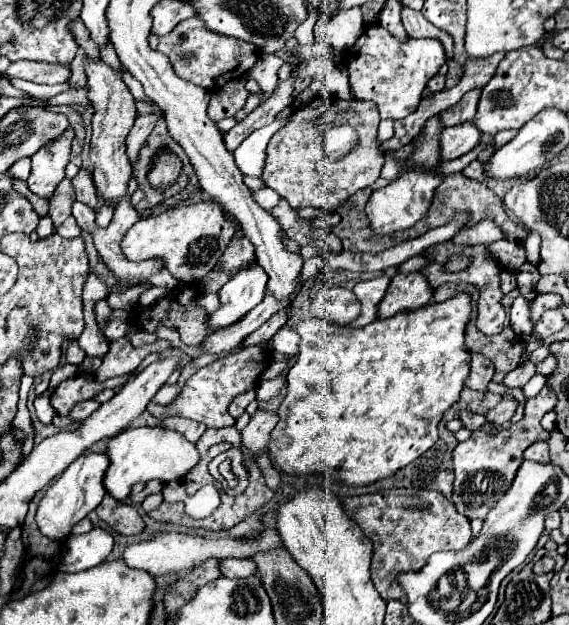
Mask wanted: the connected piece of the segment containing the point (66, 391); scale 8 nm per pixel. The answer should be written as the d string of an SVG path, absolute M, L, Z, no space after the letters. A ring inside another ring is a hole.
M80 371L80 373L76 373L74 377L62 381L62 383L52 391L52 395L50 395L50 403L52 403L52 407L56 409L58 415L68 415L68 413L72 411L72 405L76 405L76 403L80 403L80 401L84 401L84 399L92 399L96 393L100 393L100 391L106 389L106 387L112 387L112 389L116 387L116 389L120 389L132 375L134 375L134 373L130 373L130 375L122 375L122 377L116 377L116 379L110 379L110 381L98 381L92 373L84 373L84 371Z

